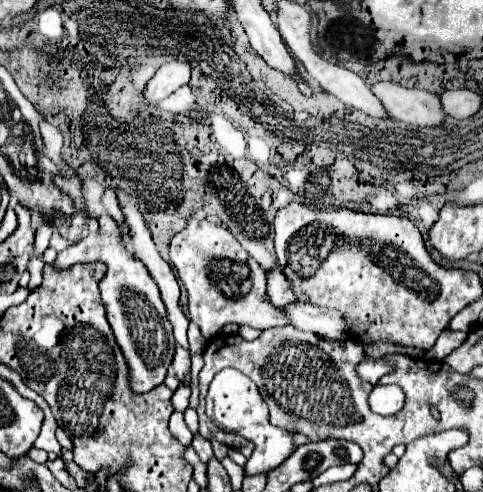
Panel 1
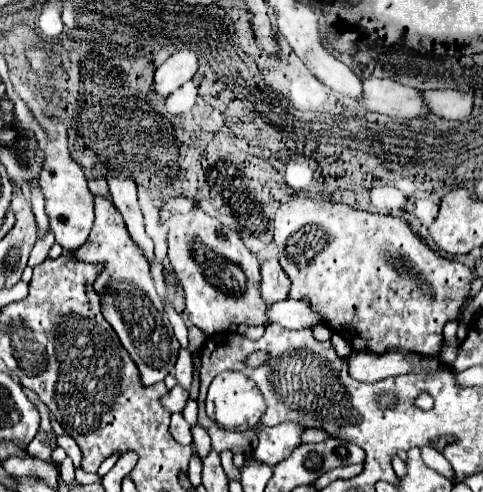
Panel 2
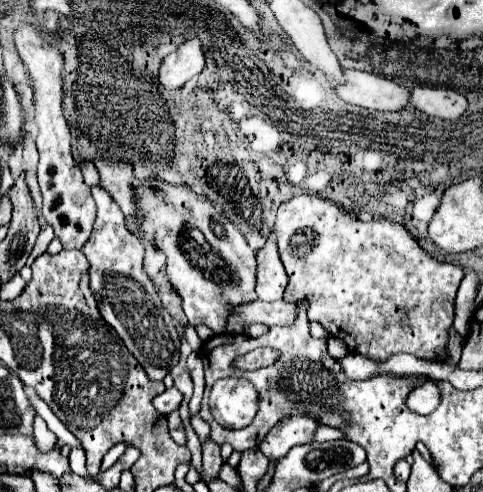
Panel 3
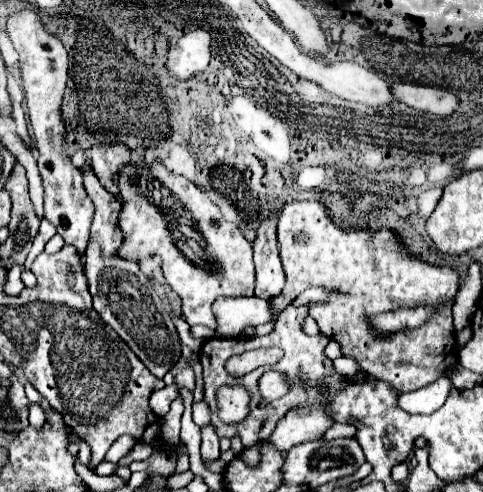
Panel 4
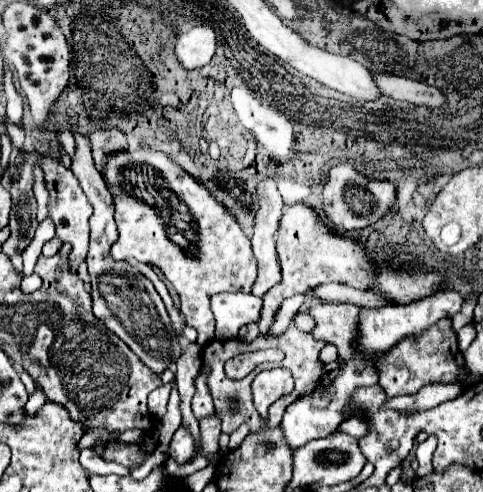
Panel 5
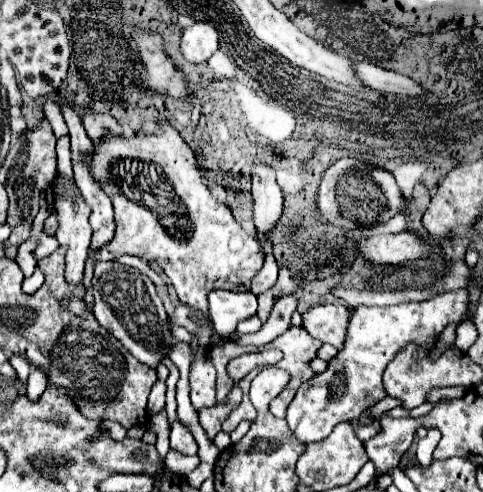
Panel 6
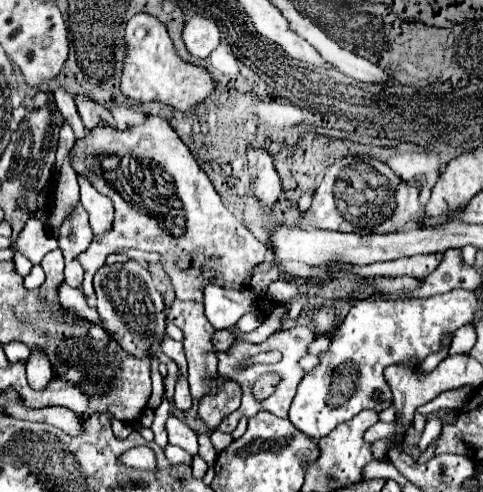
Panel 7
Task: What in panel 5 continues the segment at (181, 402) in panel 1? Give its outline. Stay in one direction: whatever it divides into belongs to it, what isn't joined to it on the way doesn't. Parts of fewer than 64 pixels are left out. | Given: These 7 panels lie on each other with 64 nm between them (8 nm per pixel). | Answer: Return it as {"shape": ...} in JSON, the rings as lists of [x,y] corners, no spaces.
{"shape":[[[162,384],[162,388],[156,388],[156,390],[150,392],[150,396],[148,396],[148,410],[156,418],[162,418],[162,414],[166,412],[168,396],[170,396],[170,384]]]}

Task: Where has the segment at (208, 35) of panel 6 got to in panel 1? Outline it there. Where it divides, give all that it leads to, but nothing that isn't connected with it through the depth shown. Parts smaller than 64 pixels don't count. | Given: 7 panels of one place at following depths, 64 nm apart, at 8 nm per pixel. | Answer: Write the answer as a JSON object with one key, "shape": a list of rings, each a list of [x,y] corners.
{"shape":[[[178,56],[156,70],[154,78],[146,86],[144,98],[150,104],[158,104],[160,100],[164,100],[174,90],[178,90],[182,84],[188,84],[188,82],[190,82],[190,62],[188,58]]]}

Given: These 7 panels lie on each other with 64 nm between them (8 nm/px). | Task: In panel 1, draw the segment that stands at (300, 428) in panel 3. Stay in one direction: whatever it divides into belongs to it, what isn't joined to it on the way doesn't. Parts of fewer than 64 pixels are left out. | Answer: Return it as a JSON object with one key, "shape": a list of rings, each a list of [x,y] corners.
{"shape":[[[226,368],[226,370],[218,372],[208,389],[205,411],[209,419],[218,424],[222,430],[240,434],[240,436],[254,442],[256,448],[254,448],[254,454],[248,458],[244,472],[246,474],[260,474],[260,472],[274,470],[276,466],[280,466],[292,454],[294,432],[270,426],[266,412],[264,414],[254,412],[254,396],[252,396],[252,402],[250,402],[250,394],[254,394],[254,390],[250,390],[250,388],[254,388],[254,384],[242,372],[232,370],[232,368]]]}

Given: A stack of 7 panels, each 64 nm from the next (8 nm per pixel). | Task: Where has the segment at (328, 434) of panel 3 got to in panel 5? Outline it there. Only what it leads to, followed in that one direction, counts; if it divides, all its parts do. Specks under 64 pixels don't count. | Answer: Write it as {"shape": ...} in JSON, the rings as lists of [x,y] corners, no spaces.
{"shape":[[[352,416],[352,418],[348,418],[348,420],[344,420],[340,424],[340,430],[346,432],[346,434],[350,434],[350,436],[354,436],[356,440],[360,440],[362,436],[368,434],[368,424],[364,424],[364,422],[360,422],[360,418]]]}

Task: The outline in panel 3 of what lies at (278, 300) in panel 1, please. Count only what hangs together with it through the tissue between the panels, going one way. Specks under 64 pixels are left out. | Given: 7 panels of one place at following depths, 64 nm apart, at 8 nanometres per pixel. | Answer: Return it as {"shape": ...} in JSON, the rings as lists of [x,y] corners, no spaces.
{"shape":[[[266,236],[266,244],[256,252],[256,262],[258,262],[258,272],[256,272],[258,298],[266,300],[266,302],[280,300],[282,292],[288,284],[288,276],[284,272],[274,236]]]}

